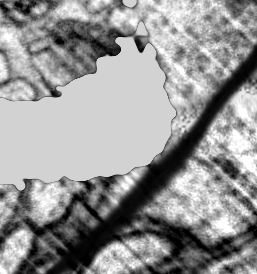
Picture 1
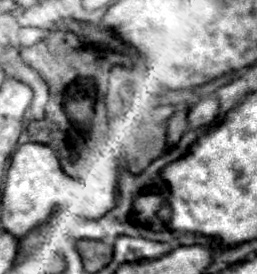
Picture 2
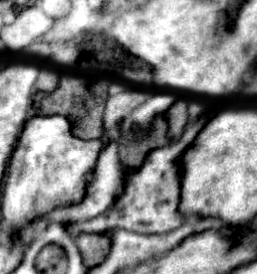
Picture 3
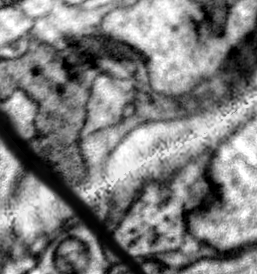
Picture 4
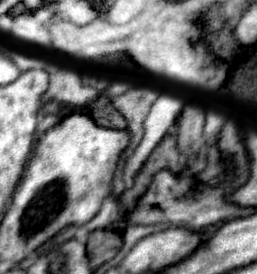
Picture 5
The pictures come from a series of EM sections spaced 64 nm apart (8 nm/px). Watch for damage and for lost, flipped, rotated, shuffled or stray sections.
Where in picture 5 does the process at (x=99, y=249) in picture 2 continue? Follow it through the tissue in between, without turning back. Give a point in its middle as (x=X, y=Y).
(x=103, y=247)

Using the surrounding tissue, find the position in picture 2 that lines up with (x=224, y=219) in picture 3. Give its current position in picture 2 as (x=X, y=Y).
(x=226, y=233)

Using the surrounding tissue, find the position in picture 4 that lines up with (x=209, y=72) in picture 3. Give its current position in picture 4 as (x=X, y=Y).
(x=194, y=62)

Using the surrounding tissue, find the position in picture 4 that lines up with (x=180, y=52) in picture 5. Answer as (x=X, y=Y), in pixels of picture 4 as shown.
(x=177, y=32)

